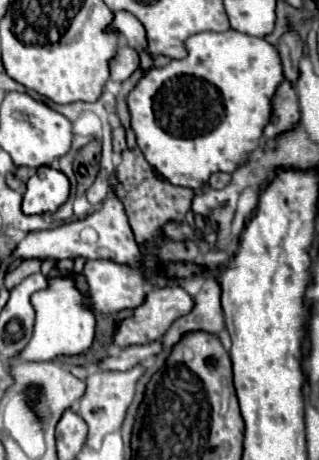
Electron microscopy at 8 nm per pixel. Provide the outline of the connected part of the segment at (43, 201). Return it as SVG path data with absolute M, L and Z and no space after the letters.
M40 167L26 183L22 211L26 215L42 215L56 211L70 193L68 177L54 167Z

